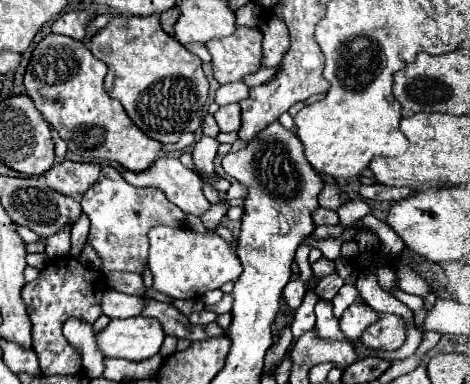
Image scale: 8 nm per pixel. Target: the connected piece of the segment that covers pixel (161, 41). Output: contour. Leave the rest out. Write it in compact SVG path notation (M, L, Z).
M114 16L106 28L102 28L90 42L88 50L108 66L108 74L104 78L104 88L110 98L122 102L130 120L150 138L166 144L178 142L182 132L196 132L202 124L202 112L208 98L208 80L202 72L202 62L196 54L186 50L178 40L166 34L160 28L158 16L146 18L128 18L128 16Z

